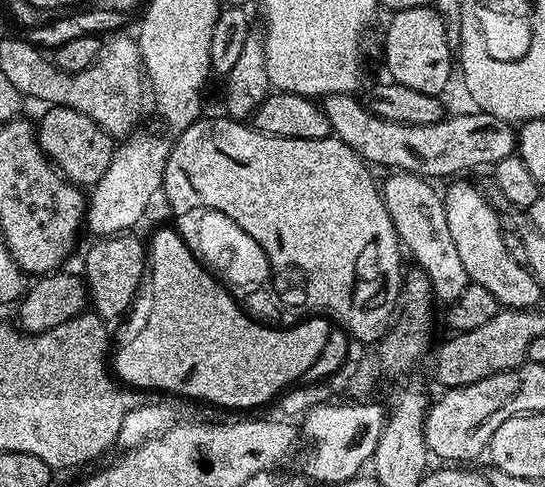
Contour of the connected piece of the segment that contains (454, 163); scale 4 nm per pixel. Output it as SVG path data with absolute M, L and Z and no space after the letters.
M328 93L320 98L321 110L327 115L327 123L333 128L332 136L338 137L351 151L355 151L370 166L390 165L393 171L416 173L419 177L434 179L433 177L449 177L461 175L464 169L477 169L480 165L491 167L499 163L499 159L507 159L514 156L517 147L518 130L512 124L499 119L490 113L478 112L475 114L456 114L446 116L437 123L426 125L407 125L403 122L387 121L377 116L375 112L364 109L356 101L353 93Z

